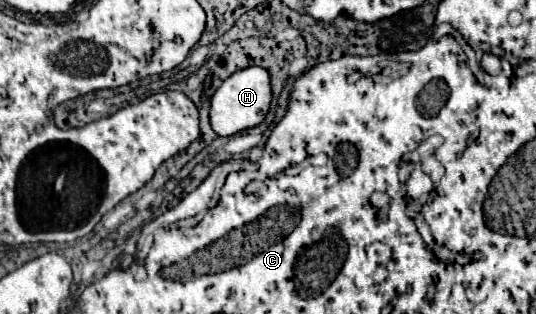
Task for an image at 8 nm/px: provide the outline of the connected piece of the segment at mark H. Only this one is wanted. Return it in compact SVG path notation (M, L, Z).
M250 66L240 72L234 72L230 78L222 82L222 86L212 96L210 108L210 122L218 136L232 136L246 128L258 126L264 122L272 102L272 88L270 88L270 74L262 66Z

